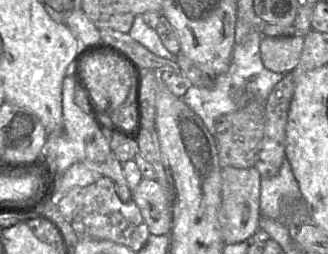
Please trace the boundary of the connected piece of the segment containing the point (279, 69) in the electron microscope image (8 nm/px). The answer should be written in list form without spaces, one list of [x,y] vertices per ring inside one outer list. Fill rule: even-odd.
[[[263,37],[260,57],[264,67],[275,73],[287,74],[297,67],[304,47],[304,37]]]

